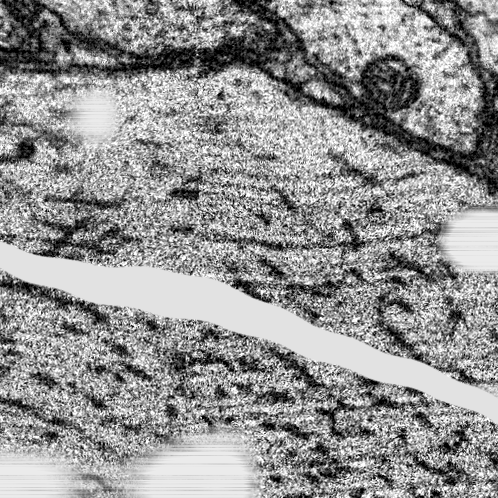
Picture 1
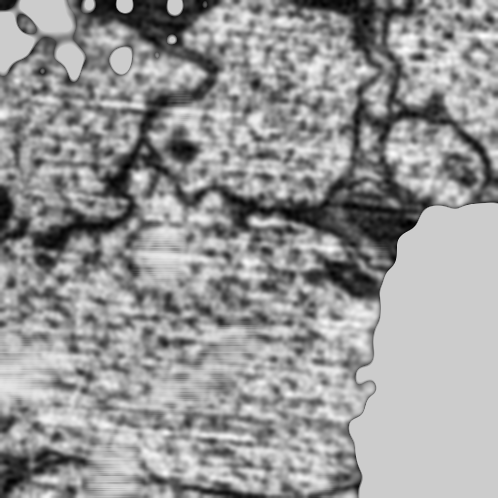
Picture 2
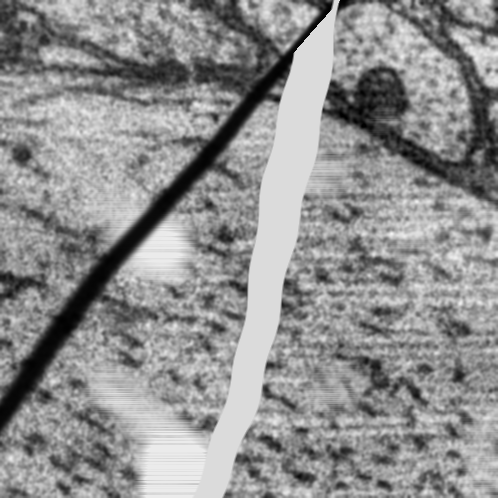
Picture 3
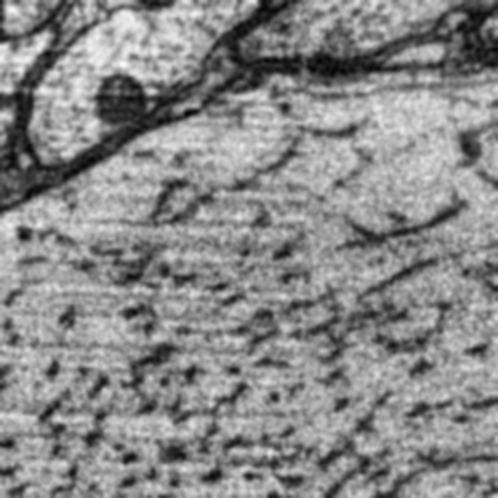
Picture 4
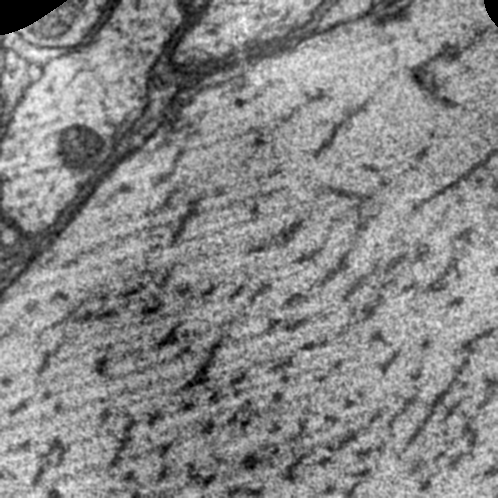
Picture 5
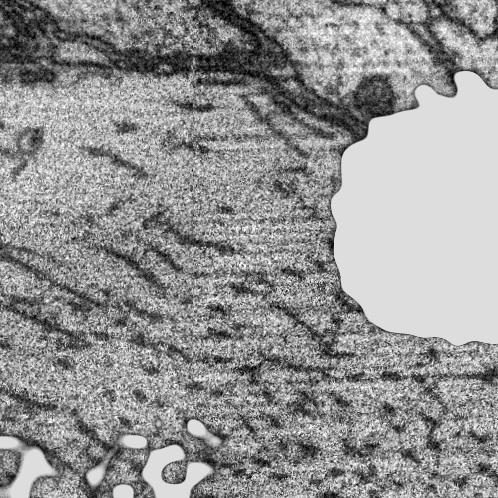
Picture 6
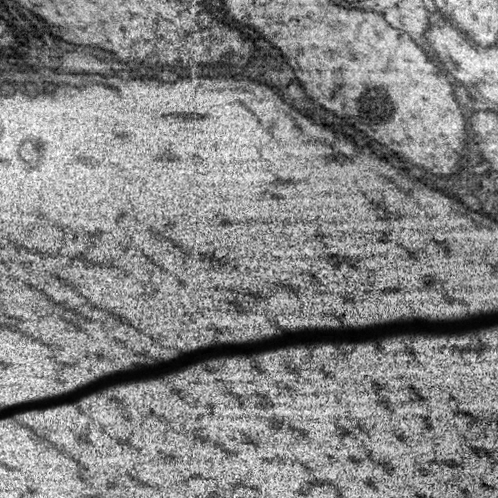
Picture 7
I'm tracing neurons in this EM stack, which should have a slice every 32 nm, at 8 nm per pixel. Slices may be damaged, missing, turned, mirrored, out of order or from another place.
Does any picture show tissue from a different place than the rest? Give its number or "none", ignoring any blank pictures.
2

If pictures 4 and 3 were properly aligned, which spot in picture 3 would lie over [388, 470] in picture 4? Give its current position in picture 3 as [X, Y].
[68, 452]

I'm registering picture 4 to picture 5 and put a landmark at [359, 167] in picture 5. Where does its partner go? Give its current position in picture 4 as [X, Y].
[380, 207]

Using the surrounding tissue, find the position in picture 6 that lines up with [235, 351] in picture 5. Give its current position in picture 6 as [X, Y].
[294, 341]

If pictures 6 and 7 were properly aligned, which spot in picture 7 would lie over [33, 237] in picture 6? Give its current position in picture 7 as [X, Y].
[36, 253]

